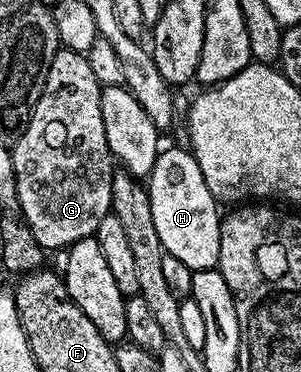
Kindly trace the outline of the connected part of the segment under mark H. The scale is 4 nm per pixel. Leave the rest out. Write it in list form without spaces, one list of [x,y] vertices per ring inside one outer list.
[[[160,149],[151,173],[147,177],[147,191],[150,196],[153,224],[156,225],[157,236],[161,239],[164,251],[177,257],[177,260],[184,261],[192,272],[214,269],[218,265],[220,256],[221,213],[219,214],[217,210],[218,201],[209,192],[208,185],[205,184],[205,176],[202,175],[195,155],[190,149]]]

